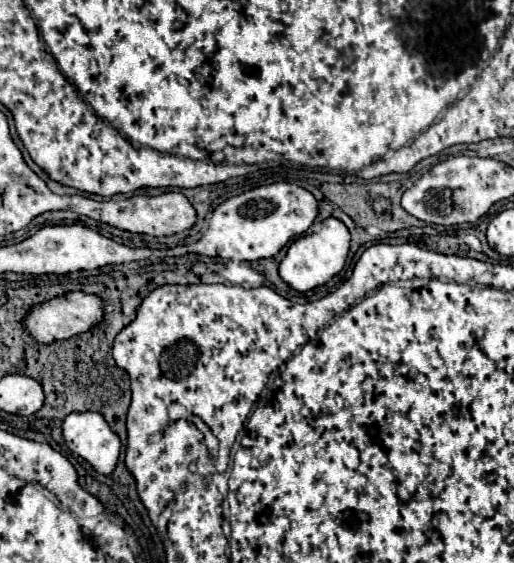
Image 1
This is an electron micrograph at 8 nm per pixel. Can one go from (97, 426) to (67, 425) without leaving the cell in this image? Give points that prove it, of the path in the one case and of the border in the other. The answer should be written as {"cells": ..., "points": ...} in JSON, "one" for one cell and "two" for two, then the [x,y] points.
{"cells":"one","points":[[82,425]]}

